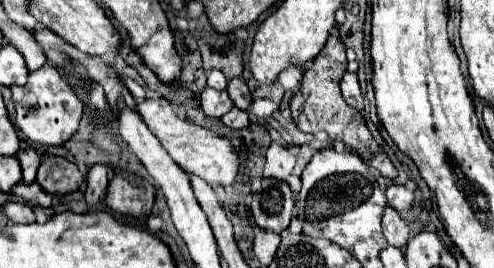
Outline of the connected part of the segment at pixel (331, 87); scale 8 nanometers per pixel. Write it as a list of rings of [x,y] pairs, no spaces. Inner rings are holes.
[[[328,37],[326,45],[322,47],[322,51],[318,53],[318,57],[312,61],[312,65],[306,69],[302,81],[300,81],[300,89],[298,93],[292,97],[290,101],[290,109],[292,109],[292,121],[296,121],[296,127],[304,133],[310,133],[310,125],[320,125],[328,137],[340,139],[346,143],[346,147],[350,151],[354,151],[356,155],[360,155],[366,163],[370,163],[380,175],[394,180],[398,172],[386,153],[378,149],[374,137],[370,135],[364,117],[360,115],[360,111],[352,109],[340,93],[340,79],[346,71],[346,49],[342,45],[342,41],[338,37]]]

